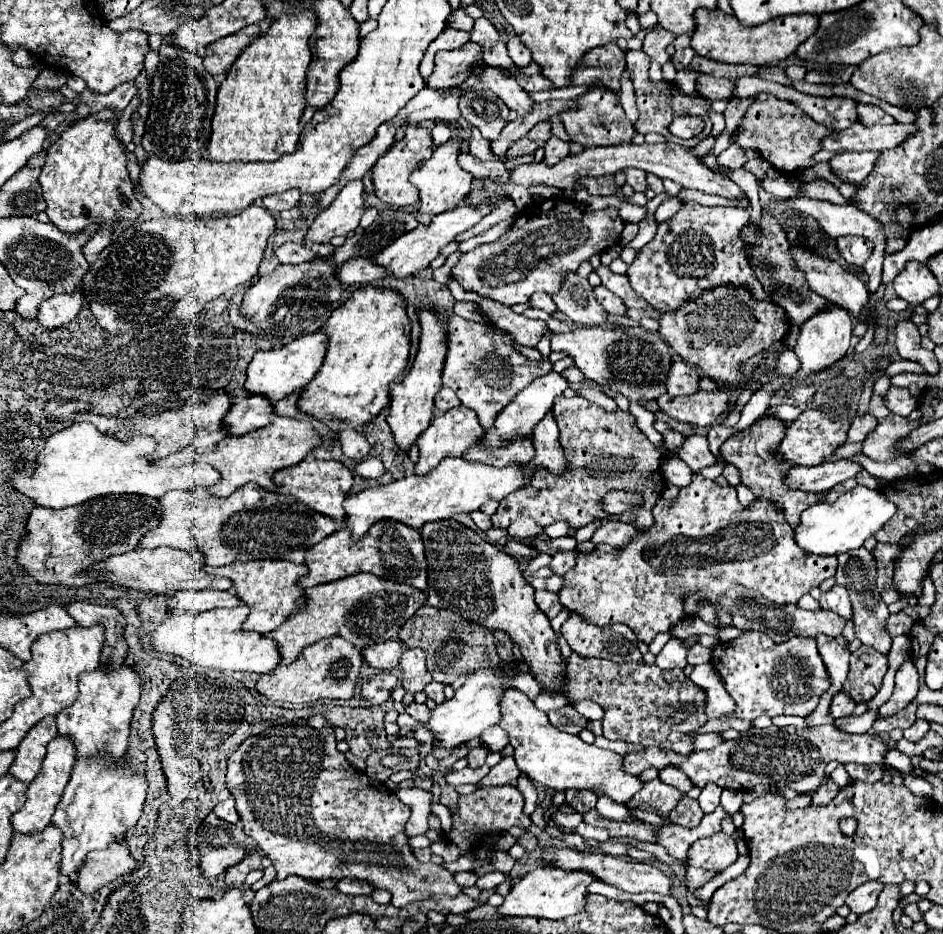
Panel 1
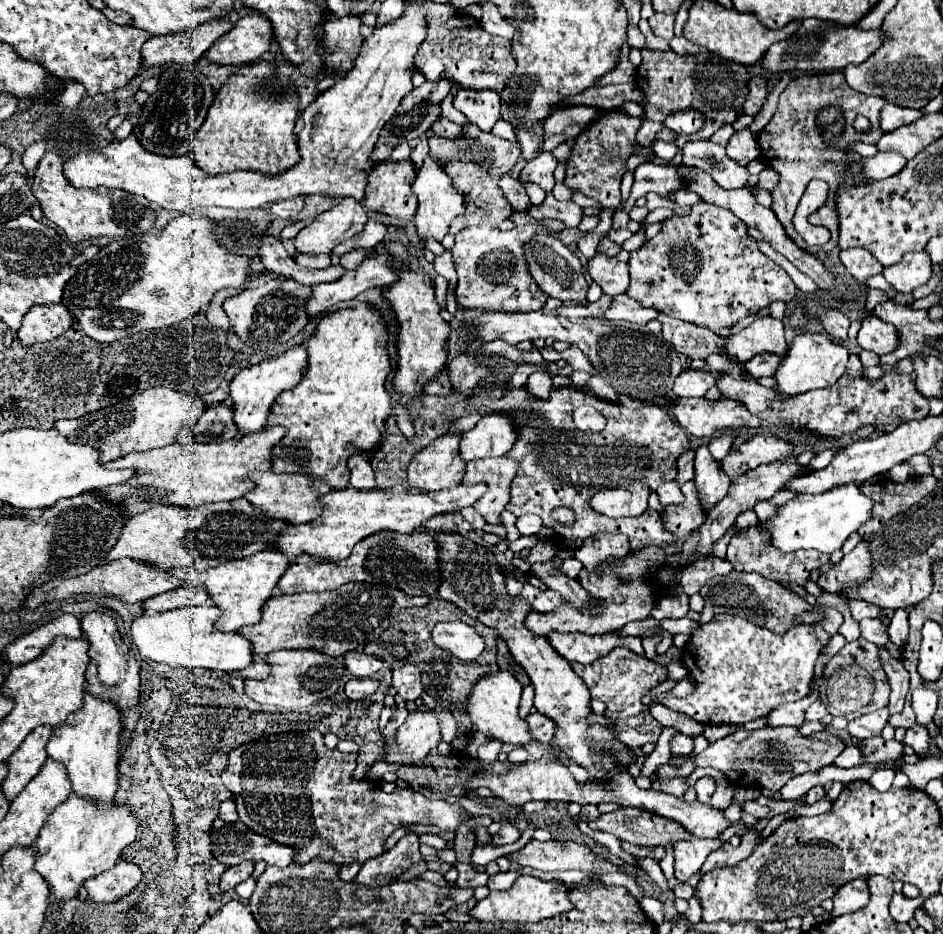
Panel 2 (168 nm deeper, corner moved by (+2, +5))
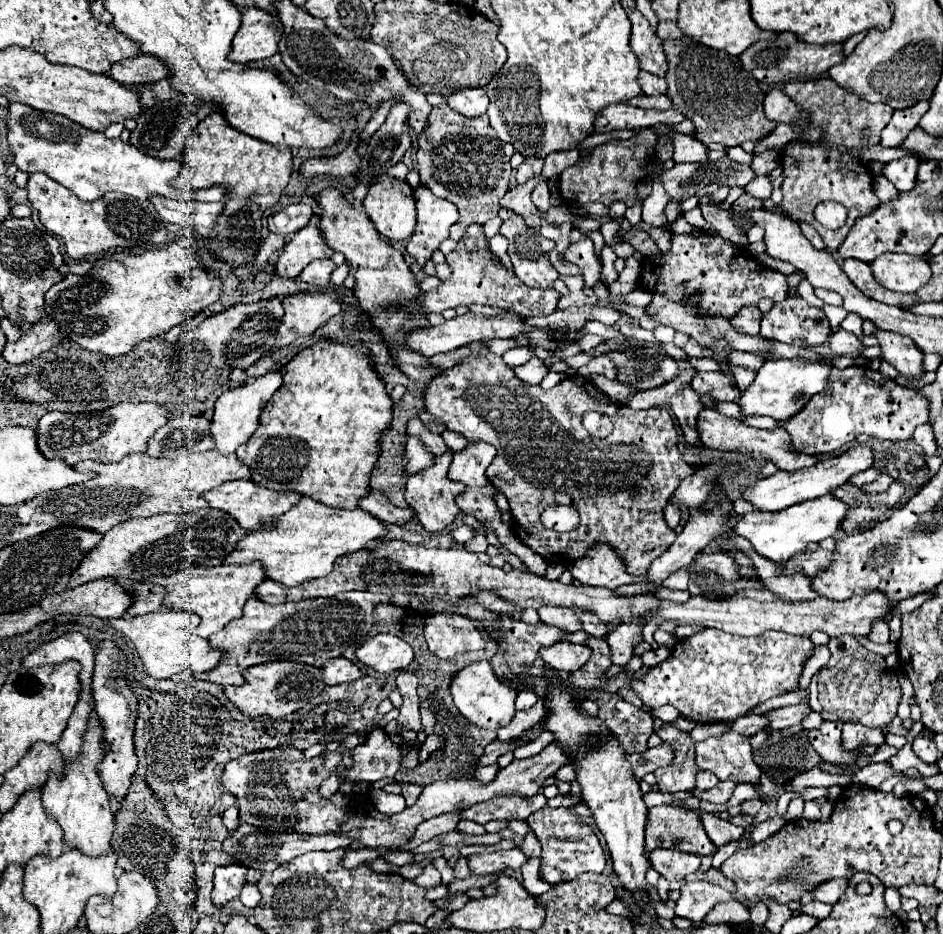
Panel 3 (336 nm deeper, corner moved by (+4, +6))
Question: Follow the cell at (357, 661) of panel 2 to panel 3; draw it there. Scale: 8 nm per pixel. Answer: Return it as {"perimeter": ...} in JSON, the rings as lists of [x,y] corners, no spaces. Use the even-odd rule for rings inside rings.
{"perimeter":[[[336,657],[332,661],[328,661],[324,665],[324,683],[326,685],[338,685],[338,683],[350,683],[350,681],[356,681],[360,679],[364,673],[360,671],[360,667],[346,659],[346,657]]]}

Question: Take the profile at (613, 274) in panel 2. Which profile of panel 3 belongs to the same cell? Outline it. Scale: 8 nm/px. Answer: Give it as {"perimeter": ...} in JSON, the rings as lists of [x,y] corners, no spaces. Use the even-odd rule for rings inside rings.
{"perimeter":[[[588,237],[580,239],[578,243],[572,243],[566,251],[564,251],[564,257],[572,263],[576,263],[582,273],[584,273],[584,283],[586,287],[594,287],[594,285],[600,285],[602,279],[602,263],[594,251],[594,245]]]}

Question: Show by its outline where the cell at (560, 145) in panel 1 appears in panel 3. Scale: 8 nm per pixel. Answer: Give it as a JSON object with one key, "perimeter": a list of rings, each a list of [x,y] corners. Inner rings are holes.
{"perimeter":[[[534,175],[532,179],[528,179],[528,183],[516,185],[514,189],[508,189],[508,193],[500,199],[500,205],[502,205],[502,207],[508,207],[508,209],[512,209],[512,211],[516,211],[516,213],[520,213],[520,215],[524,215],[524,217],[528,217],[528,215],[542,215],[542,213],[534,207],[532,199],[530,199],[530,193],[532,193],[532,189],[534,189],[538,183],[546,183],[546,181],[548,181],[548,179],[546,179],[544,175]]]}

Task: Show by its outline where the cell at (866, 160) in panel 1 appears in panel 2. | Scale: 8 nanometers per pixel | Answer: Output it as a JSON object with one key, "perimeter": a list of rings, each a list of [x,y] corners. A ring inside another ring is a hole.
{"perimeter":[[[878,152],[874,158],[864,158],[864,166],[866,166],[866,174],[870,174],[870,178],[884,180],[884,178],[898,174],[906,166],[906,158],[902,158],[900,154]]]}

